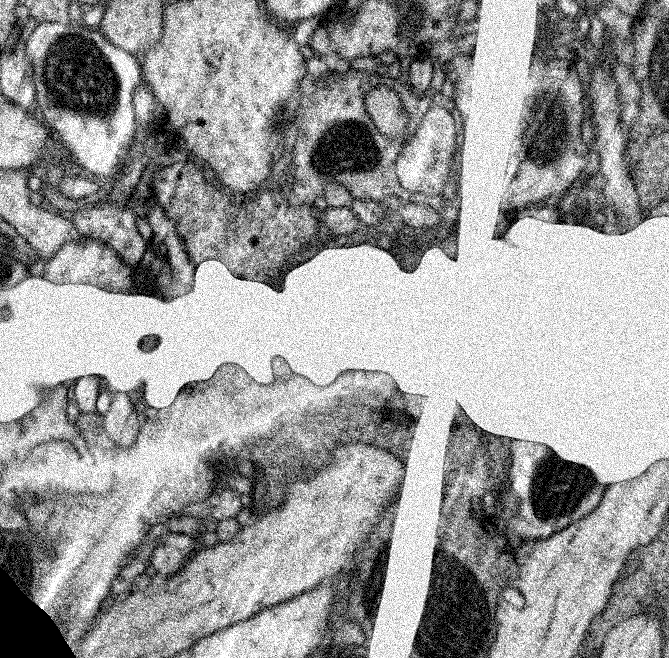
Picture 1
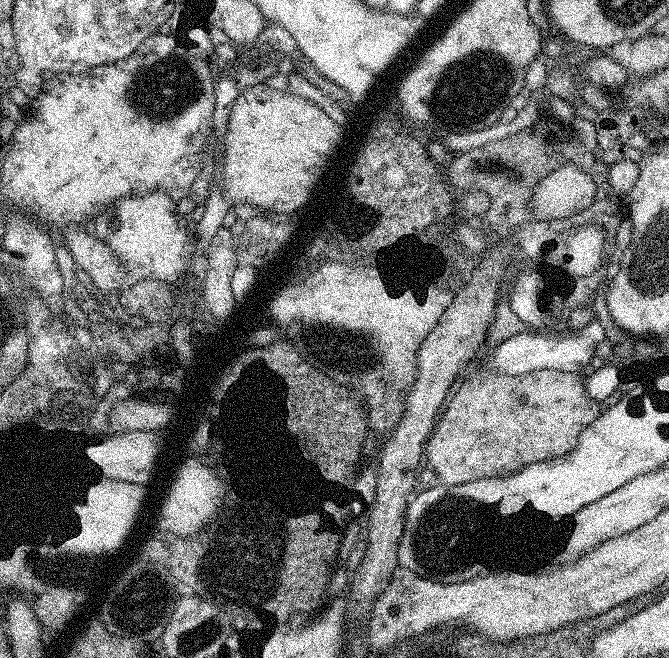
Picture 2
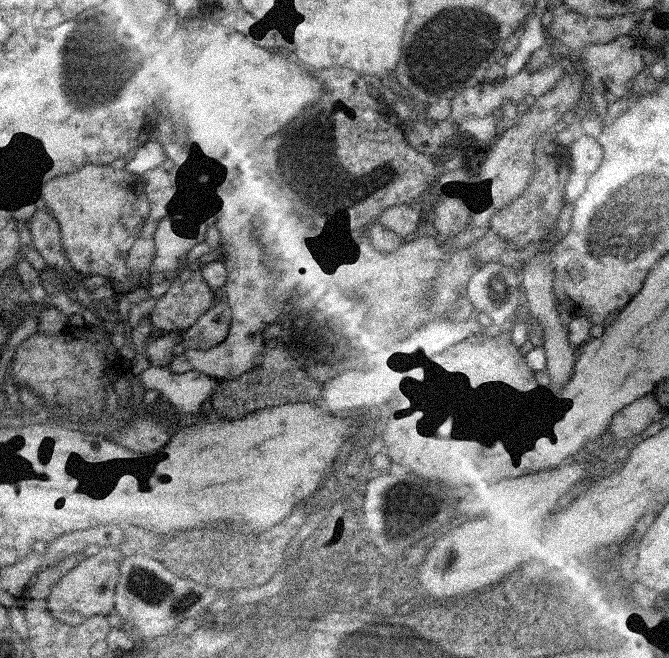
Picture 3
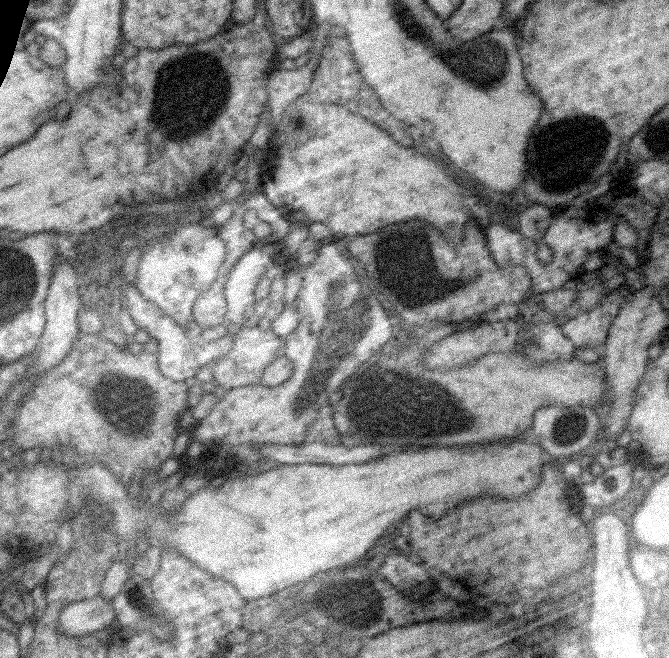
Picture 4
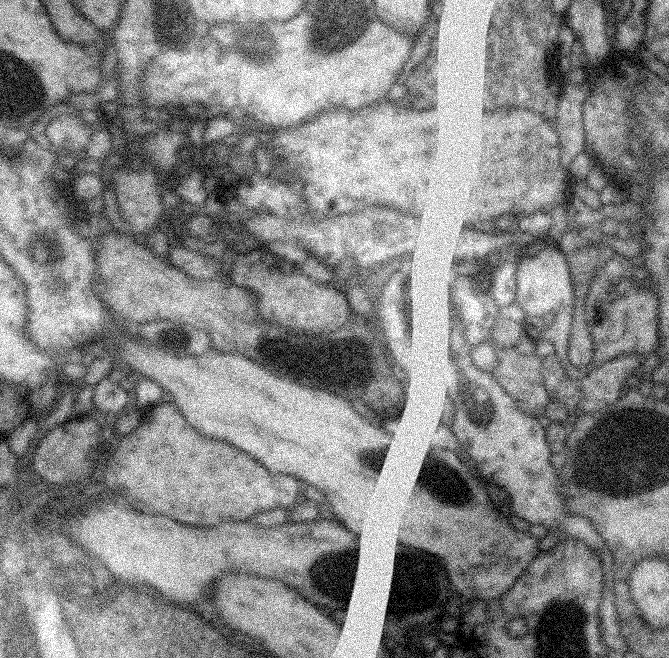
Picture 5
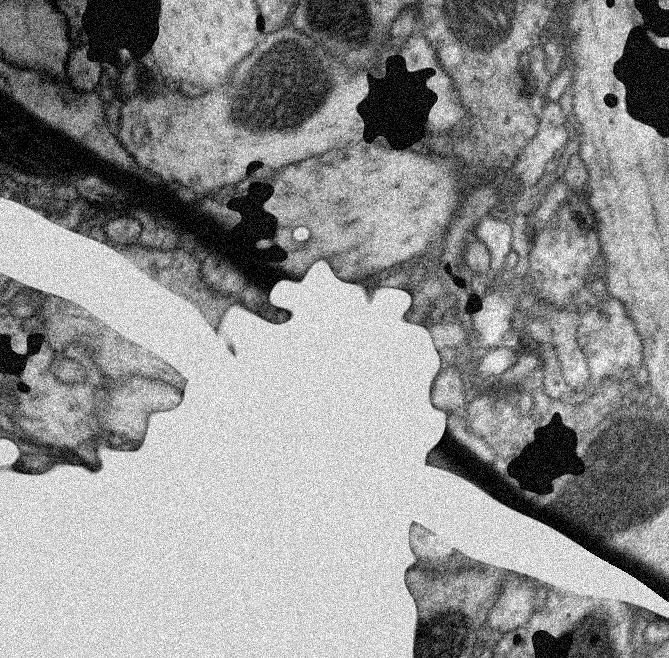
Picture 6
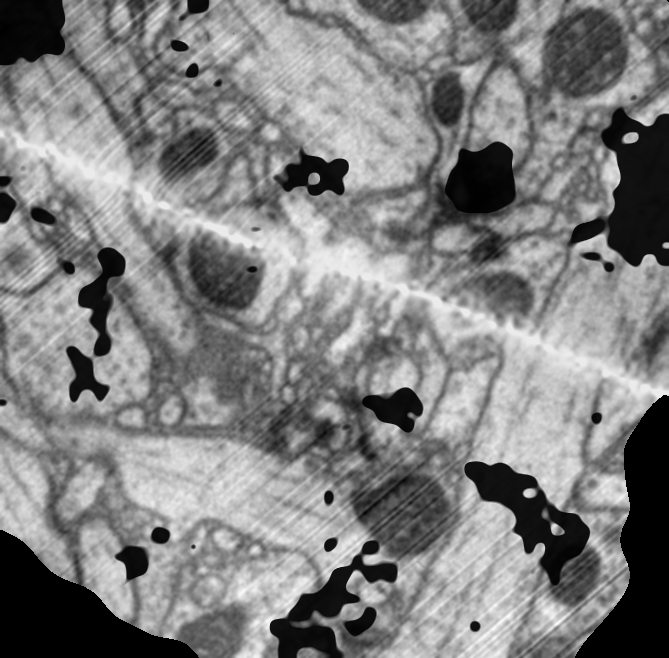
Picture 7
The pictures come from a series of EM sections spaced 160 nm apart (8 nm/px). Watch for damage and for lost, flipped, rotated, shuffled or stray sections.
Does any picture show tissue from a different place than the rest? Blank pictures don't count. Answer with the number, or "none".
none

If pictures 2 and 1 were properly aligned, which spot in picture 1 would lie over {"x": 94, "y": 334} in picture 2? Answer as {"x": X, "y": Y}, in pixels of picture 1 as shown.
{"x": 88, "y": 531}

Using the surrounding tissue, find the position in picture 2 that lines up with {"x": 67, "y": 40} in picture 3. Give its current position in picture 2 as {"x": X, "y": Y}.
{"x": 113, "y": 89}

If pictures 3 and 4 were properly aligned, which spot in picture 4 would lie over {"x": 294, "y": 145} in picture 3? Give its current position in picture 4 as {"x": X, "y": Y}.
{"x": 390, "y": 231}

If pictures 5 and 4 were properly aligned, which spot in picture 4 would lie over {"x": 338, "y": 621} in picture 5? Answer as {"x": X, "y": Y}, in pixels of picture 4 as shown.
{"x": 330, "y": 657}

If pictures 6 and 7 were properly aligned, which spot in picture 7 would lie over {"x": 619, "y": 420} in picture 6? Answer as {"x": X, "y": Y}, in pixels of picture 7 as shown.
{"x": 436, "y": 458}

